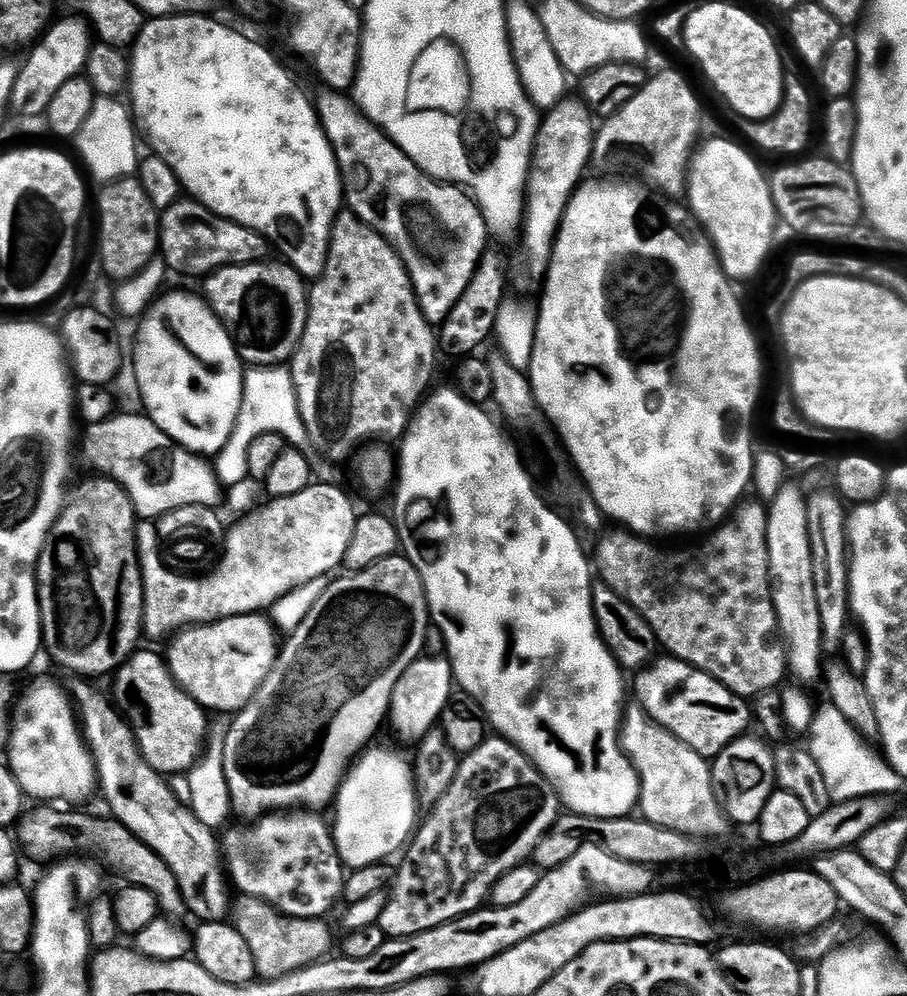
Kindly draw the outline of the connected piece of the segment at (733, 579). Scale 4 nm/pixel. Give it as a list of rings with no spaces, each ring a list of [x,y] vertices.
[[[744,502],[733,511],[730,519],[723,526],[717,527],[711,533],[712,536],[705,544],[700,544],[697,548],[659,548],[659,543],[649,542],[647,539],[639,538],[626,530],[616,530],[609,536],[604,536],[600,540],[600,545],[594,552],[594,564],[598,569],[599,579],[609,588],[614,590],[625,602],[650,626],[652,633],[656,635],[656,643],[661,649],[664,648],[669,657],[686,662],[706,674],[710,674],[722,686],[726,686],[735,696],[753,698],[760,696],[763,692],[768,692],[771,688],[781,687],[780,679],[786,676],[786,663],[784,659],[784,647],[781,644],[780,635],[777,632],[775,608],[772,601],[772,585],[769,581],[768,572],[768,550],[767,550],[767,520],[768,508],[763,503],[748,504]]]

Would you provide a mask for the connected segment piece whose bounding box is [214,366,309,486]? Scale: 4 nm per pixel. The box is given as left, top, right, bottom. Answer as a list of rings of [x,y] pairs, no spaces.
[[[252,366],[244,374],[244,401],[238,410],[234,430],[224,449],[214,457],[216,479],[221,485],[231,486],[248,479],[246,450],[250,450],[250,442],[254,442],[258,434],[271,432],[281,436],[291,447],[301,450],[309,447],[291,371],[284,366]]]

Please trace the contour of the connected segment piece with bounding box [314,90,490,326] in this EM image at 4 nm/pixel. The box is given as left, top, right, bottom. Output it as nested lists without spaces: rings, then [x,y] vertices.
[[[324,90],[324,93],[322,93],[320,97],[315,97],[314,107],[317,116],[320,118],[320,124],[324,127],[326,138],[334,150],[338,166],[340,167],[340,183],[344,186],[344,200],[346,201],[347,207],[363,222],[363,224],[369,224],[374,231],[379,232],[381,236],[387,238],[392,248],[400,255],[400,260],[408,272],[408,277],[412,283],[412,289],[416,292],[416,301],[422,310],[422,314],[427,318],[429,324],[439,326],[444,322],[446,306],[451,305],[453,300],[459,298],[462,294],[462,290],[466,290],[470,278],[474,278],[476,264],[482,258],[484,249],[489,247],[490,240],[488,239],[490,239],[490,233],[488,231],[488,224],[484,221],[483,214],[480,213],[480,207],[476,205],[475,200],[472,199],[471,195],[469,195],[465,189],[454,184],[444,184],[441,180],[433,180],[432,177],[425,174],[397,144],[392,143],[389,136],[381,132],[380,129],[356,107],[351,99],[343,100],[340,96],[343,95],[341,95],[339,91]]]

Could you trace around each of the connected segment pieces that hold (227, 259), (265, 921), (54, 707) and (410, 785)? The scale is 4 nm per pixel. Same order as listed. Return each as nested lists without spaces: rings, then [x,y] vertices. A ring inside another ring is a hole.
[[[181,198],[160,212],[158,252],[171,271],[173,268],[184,276],[203,277],[217,268],[229,268],[232,264],[263,264],[269,259],[270,245],[262,234],[214,214],[197,200]]]
[[[237,895],[230,904],[230,923],[238,930],[238,934],[242,934],[242,938],[246,938],[246,946],[250,946],[257,977],[262,980],[282,978],[294,970],[317,964],[334,948],[323,919],[303,920],[285,916],[258,897]]]
[[[40,680],[37,684],[29,686],[28,690],[19,697],[18,703],[14,709],[12,716],[12,737],[8,739],[8,746],[6,749],[6,763],[12,772],[18,778],[18,782],[22,786],[25,797],[36,799],[36,802],[60,802],[56,800],[88,800],[92,796],[92,788],[94,792],[94,765],[92,757],[89,753],[87,745],[82,743],[79,727],[76,725],[75,715],[72,713],[71,705],[60,694],[59,690],[54,686],[50,680]]]
[[[371,748],[361,751],[355,763],[348,768],[334,801],[336,821],[331,821],[330,824],[332,837],[336,839],[340,861],[348,870],[370,867],[387,861],[389,859],[387,856],[394,855],[400,847],[401,851],[411,841],[418,827],[416,773],[409,757],[407,760],[402,753],[395,752],[392,748]]]

